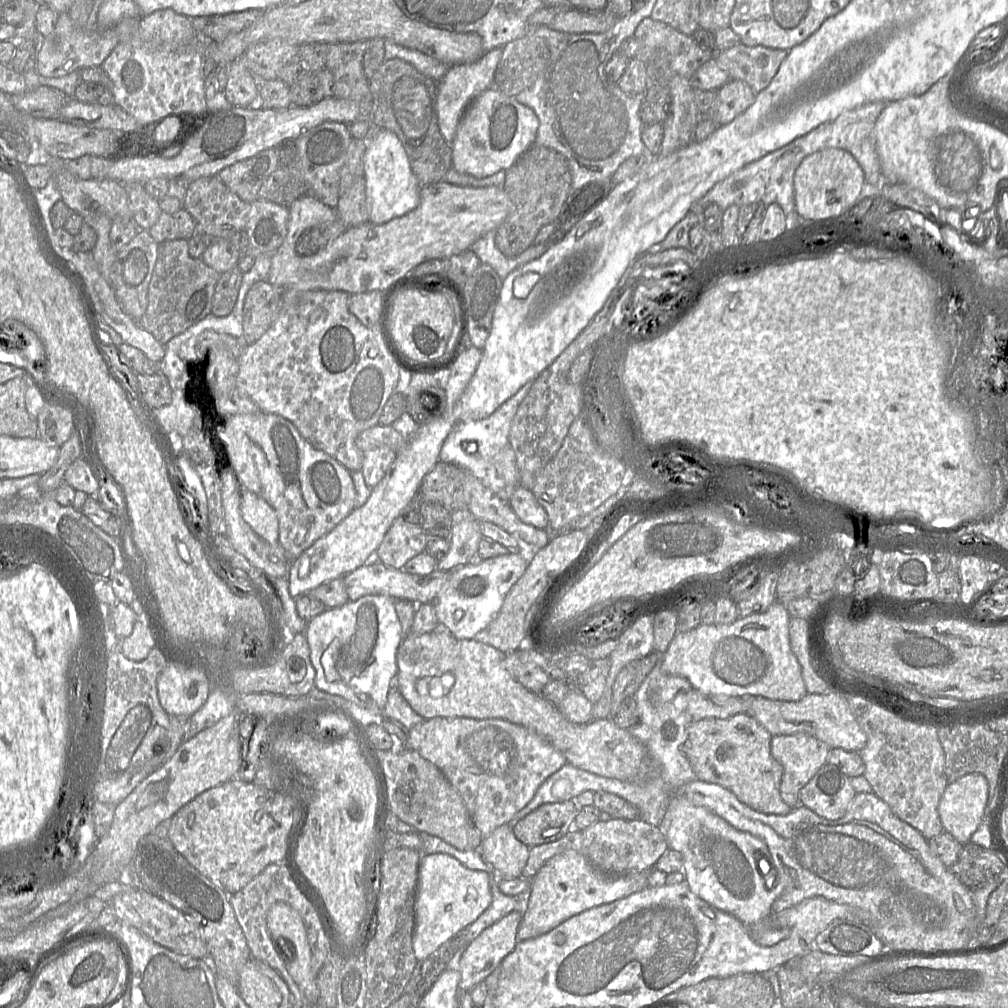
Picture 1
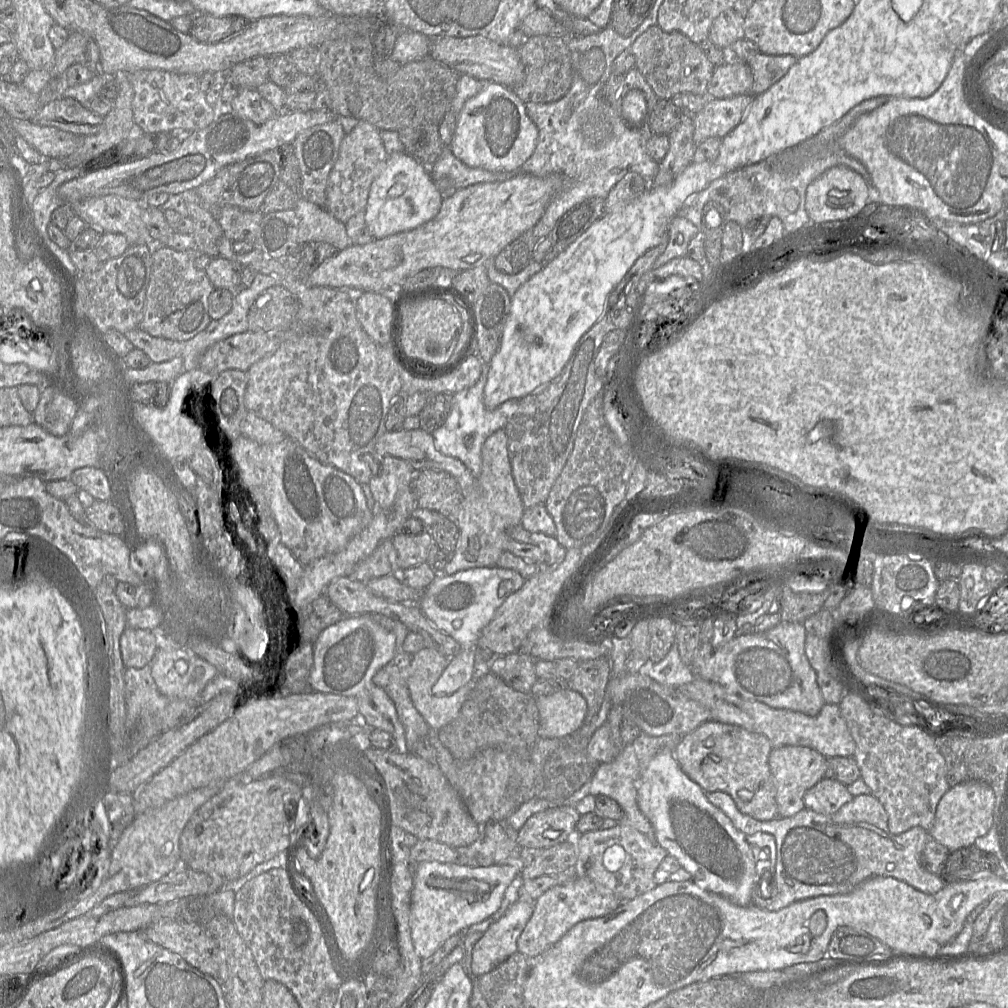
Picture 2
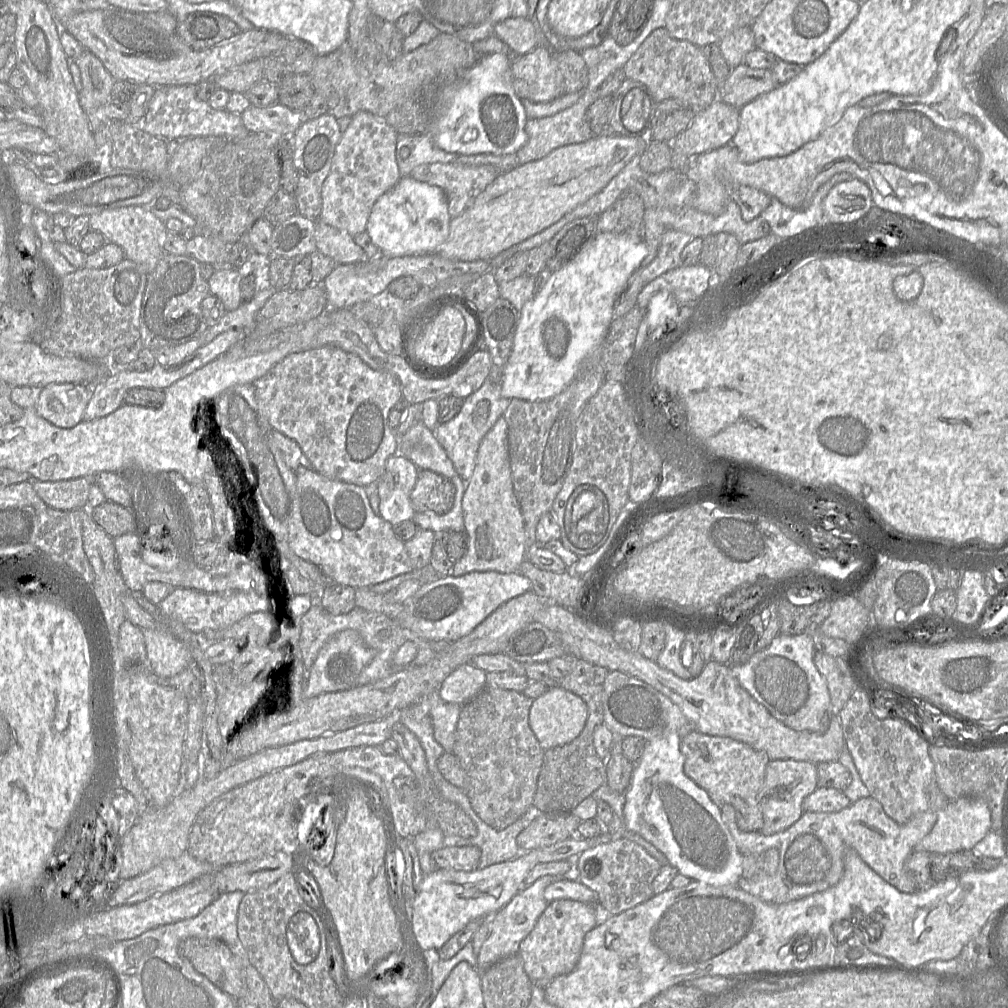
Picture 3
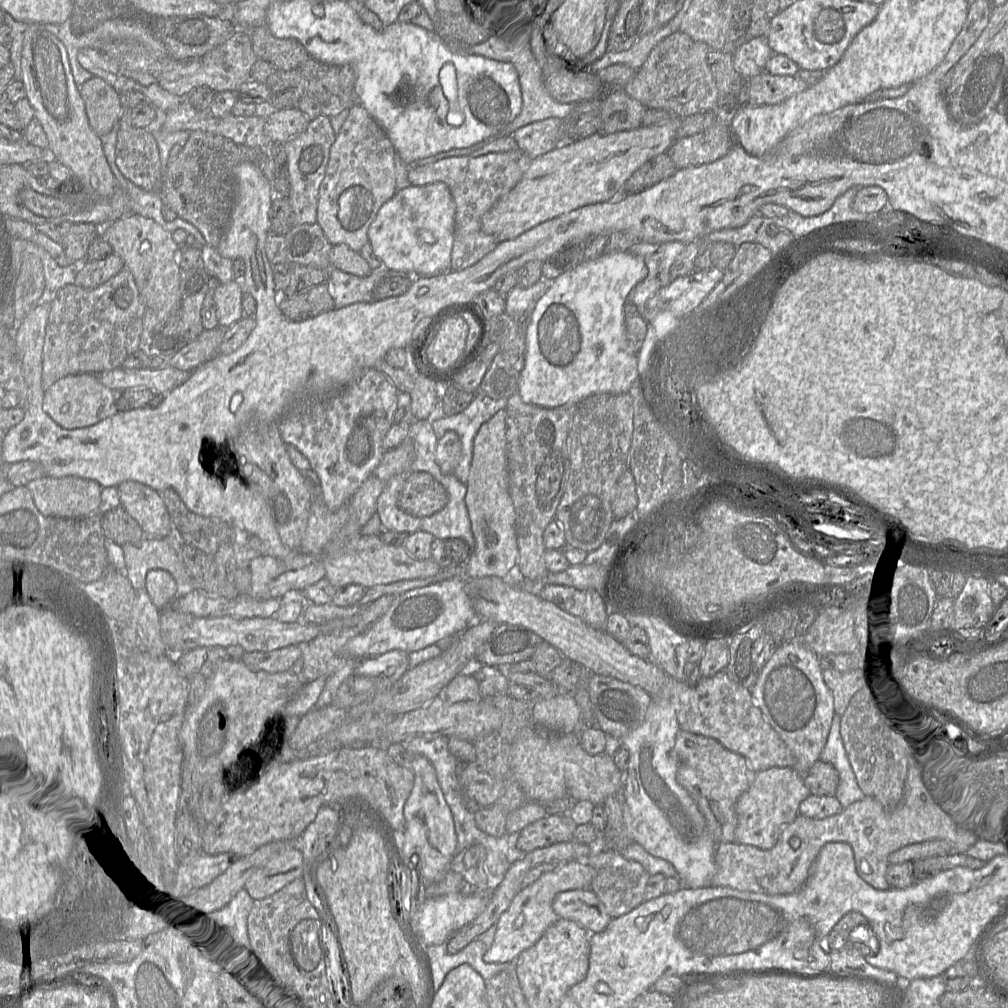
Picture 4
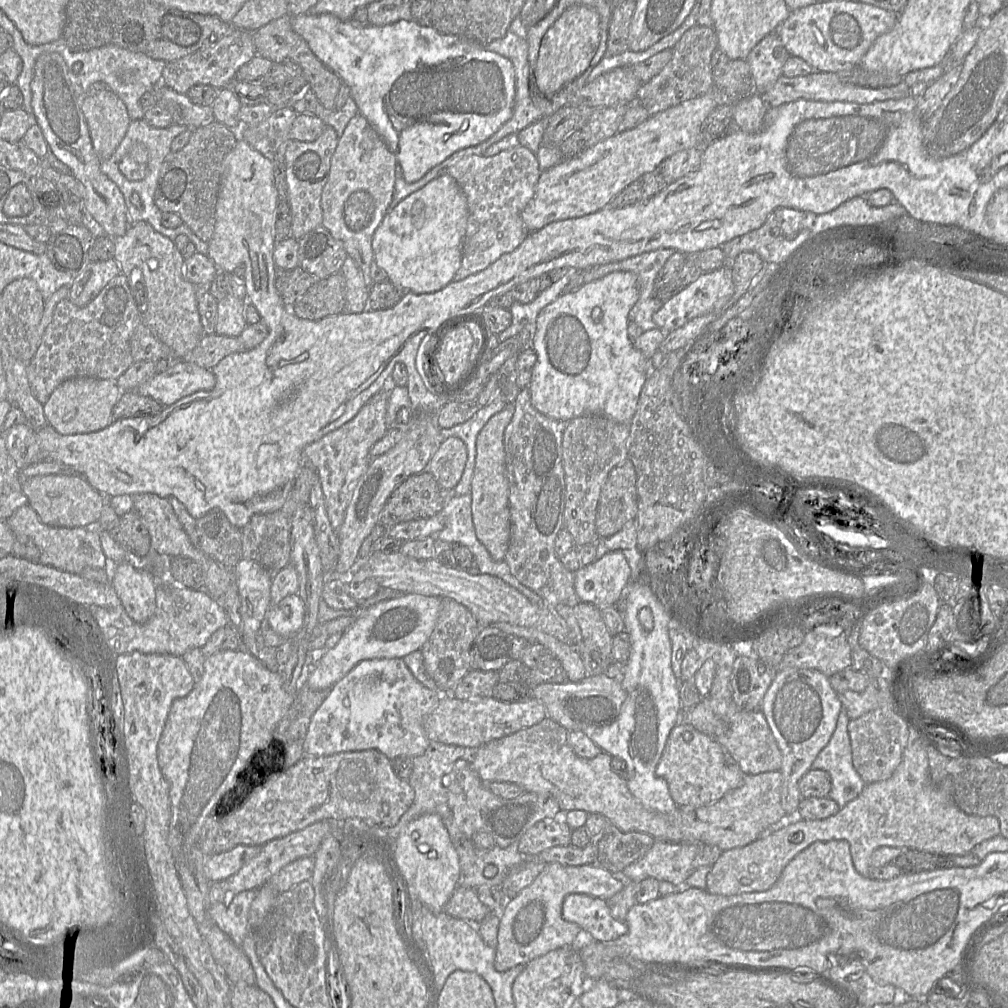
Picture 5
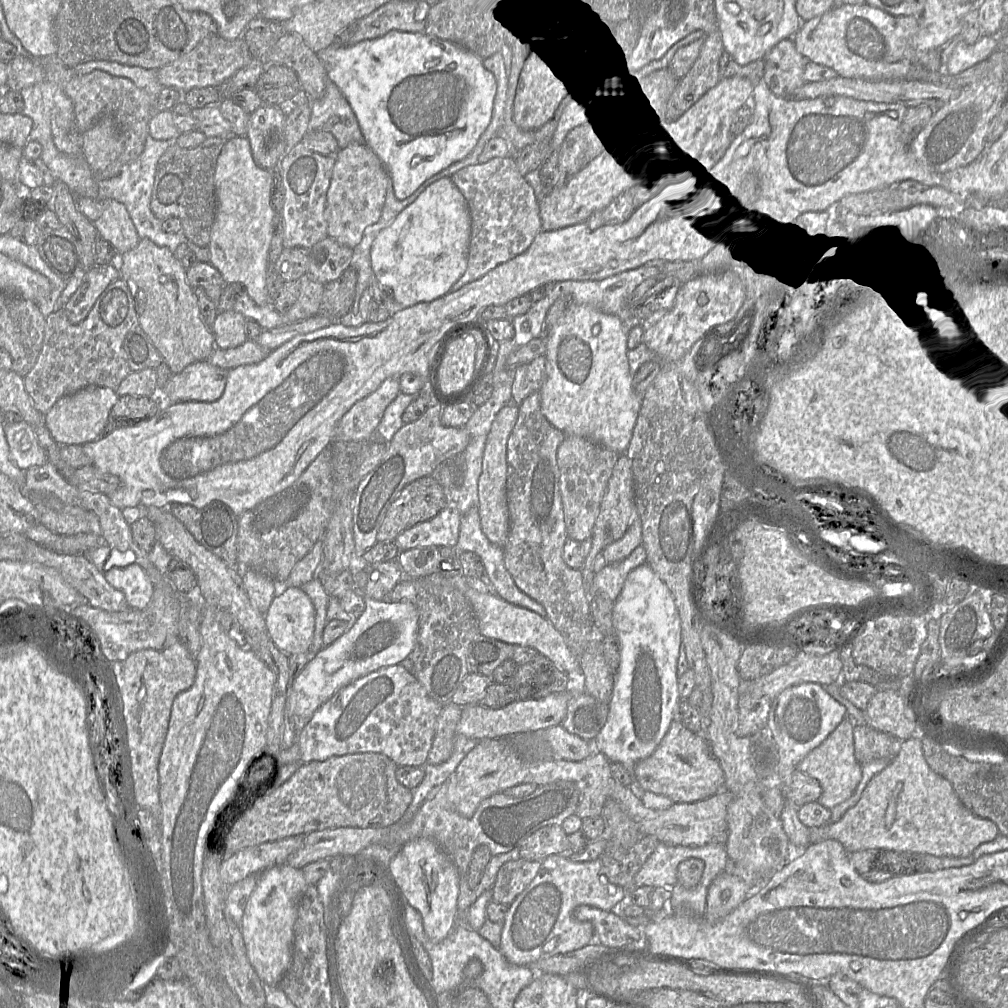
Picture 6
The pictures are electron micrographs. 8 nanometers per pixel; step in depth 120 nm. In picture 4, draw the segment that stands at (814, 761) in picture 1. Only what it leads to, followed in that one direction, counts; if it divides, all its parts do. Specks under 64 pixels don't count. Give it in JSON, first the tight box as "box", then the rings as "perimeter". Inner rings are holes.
{"box":[735,767,811,849],"perimeter":[[[773,767],[756,773],[752,785],[738,798],[735,804],[735,812],[738,820],[735,829],[736,842],[761,849],[772,848],[778,841],[782,830],[799,815],[799,805],[809,795],[811,793],[804,784],[804,777],[792,767]]]}

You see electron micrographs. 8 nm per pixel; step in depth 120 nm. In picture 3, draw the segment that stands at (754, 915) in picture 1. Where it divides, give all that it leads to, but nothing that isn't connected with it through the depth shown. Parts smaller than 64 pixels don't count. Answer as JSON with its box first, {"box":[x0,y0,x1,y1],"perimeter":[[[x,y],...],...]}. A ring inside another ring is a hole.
{"box":[625,733,743,887],"perimeter":[[[671,733],[646,741],[625,792],[625,826],[661,851],[681,875],[715,887],[737,886],[743,856],[722,819],[721,808],[685,775],[680,739]]]}

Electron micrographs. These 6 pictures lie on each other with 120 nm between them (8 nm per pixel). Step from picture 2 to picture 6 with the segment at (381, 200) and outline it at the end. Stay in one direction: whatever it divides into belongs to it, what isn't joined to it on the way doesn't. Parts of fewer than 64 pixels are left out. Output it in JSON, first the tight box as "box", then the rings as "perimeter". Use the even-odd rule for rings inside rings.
{"box":[371,176,471,307],"perimeter":[[[452,176],[435,181],[375,238],[371,247],[371,264],[377,280],[390,286],[394,291],[394,299],[405,307],[420,302],[431,302],[448,294],[468,266],[471,223],[468,202],[454,183]]]}

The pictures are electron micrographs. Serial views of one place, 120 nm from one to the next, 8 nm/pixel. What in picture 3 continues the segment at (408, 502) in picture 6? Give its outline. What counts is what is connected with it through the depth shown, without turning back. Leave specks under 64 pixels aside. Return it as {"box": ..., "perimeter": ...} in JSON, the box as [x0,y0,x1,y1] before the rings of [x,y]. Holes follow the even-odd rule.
{"box":[410,470,455,514],"perimeter":[[[419,470],[410,501],[416,512],[445,514],[454,504],[455,492],[454,485],[446,477],[430,470]]]}

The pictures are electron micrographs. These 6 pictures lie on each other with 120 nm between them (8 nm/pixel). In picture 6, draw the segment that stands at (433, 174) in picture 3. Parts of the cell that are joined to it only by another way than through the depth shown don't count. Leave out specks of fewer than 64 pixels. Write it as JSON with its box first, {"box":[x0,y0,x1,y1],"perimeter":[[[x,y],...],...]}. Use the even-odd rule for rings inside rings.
{"box":[451,156,543,292],"perimeter":[[[512,156],[495,157],[484,163],[466,166],[454,173],[452,179],[468,202],[472,223],[468,266],[451,292],[525,252],[543,229],[539,199],[519,172]]]}

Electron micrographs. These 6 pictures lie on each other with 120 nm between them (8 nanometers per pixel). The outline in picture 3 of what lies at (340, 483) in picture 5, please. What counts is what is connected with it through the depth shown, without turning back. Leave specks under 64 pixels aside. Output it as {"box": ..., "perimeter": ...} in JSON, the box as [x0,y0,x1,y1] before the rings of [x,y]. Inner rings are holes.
{"box":[252,346,402,487],"perimeter":[[[333,346],[292,353],[252,384],[271,428],[294,440],[312,469],[326,478],[365,487],[378,481],[387,459],[399,452],[399,436],[389,426],[388,416],[402,399],[401,386],[391,374],[370,368],[356,355]]]}

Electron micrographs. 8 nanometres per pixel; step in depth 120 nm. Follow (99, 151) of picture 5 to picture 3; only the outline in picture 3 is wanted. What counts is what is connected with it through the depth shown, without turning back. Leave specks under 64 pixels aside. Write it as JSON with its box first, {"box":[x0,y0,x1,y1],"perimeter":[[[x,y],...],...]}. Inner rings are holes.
{"box":[74,49,115,110],"perimeter":[[[85,49],[74,62],[81,73],[82,89],[79,102],[83,110],[97,109],[110,102],[110,93],[115,82],[102,62]]]}

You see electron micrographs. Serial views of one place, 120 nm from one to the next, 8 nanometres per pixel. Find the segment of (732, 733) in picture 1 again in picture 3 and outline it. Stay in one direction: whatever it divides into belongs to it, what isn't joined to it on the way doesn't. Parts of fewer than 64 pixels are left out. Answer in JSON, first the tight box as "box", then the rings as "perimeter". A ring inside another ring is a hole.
{"box":[680,730,770,831],"perimeter":[[[696,730],[681,737],[680,751],[684,757],[685,775],[704,789],[717,806],[732,805],[737,826],[741,831],[760,831],[763,816],[758,795],[770,761],[767,753],[728,737],[706,735]]]}

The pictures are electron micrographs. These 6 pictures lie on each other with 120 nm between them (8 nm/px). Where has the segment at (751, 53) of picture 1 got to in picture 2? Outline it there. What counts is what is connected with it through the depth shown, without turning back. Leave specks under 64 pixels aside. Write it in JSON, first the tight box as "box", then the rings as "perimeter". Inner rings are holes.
{"box":[745,53,797,95],"perimeter":[[[758,53],[745,62],[753,75],[752,95],[760,95],[779,81],[794,65],[797,58],[792,55],[767,55]]]}

